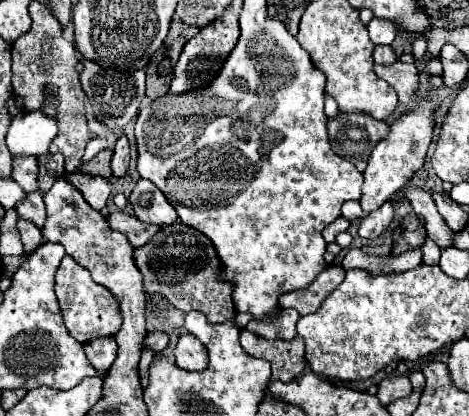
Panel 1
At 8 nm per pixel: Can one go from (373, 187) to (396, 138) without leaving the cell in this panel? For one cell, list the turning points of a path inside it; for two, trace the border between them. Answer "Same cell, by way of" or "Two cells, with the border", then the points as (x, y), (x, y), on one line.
Same cell, by way of (378, 182)

